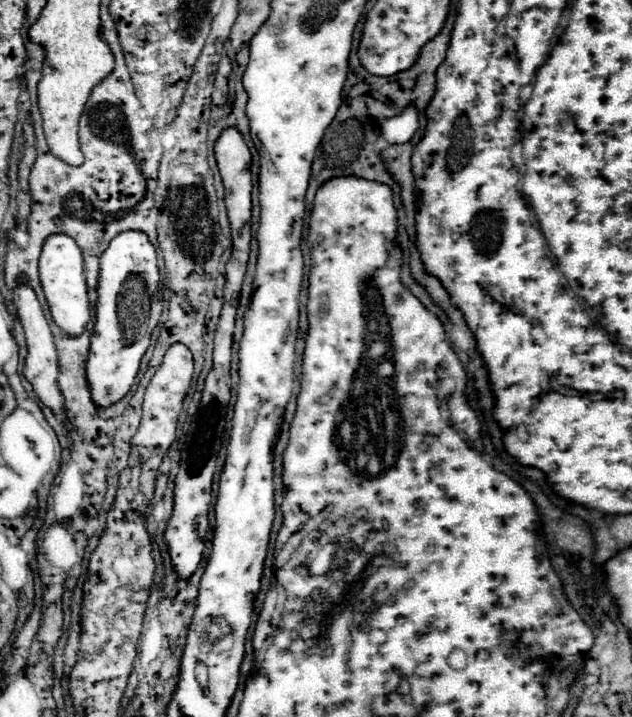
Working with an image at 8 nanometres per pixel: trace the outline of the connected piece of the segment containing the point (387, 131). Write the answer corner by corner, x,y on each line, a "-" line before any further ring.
409,103
401,115
385,119
381,123
381,133
389,143
405,143
419,129
419,113
413,103

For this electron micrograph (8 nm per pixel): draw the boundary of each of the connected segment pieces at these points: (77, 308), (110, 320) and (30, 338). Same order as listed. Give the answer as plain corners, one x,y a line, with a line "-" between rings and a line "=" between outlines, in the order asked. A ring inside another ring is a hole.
63,233
51,235
43,245
43,253
39,259
39,275
41,275
45,299
47,299
53,321
67,335
79,337
85,331
91,319
91,313
89,313
87,283
85,283
85,273
83,273
83,257
81,257
81,249
77,247
77,243
=
129,229
113,237
101,255
97,293
97,321
87,359
87,379
93,401
107,407
131,389
139,371
139,361
149,347
151,331
157,327
163,309
157,253
145,233
=
21,283
13,291
13,297
15,297
13,301
15,301
15,307
17,307
17,317
21,321
21,327
25,331
25,339
27,339
27,357
25,357
23,375
33,385
35,395
39,397
39,401
45,407
49,407
57,417
67,417
65,401
63,401
59,385
57,385
57,373
59,373
59,367
57,367
57,349
55,349
55,343
53,343
53,333
51,333
51,329
47,325
47,319
43,315
43,309
41,309
33,289
27,287
27,283

